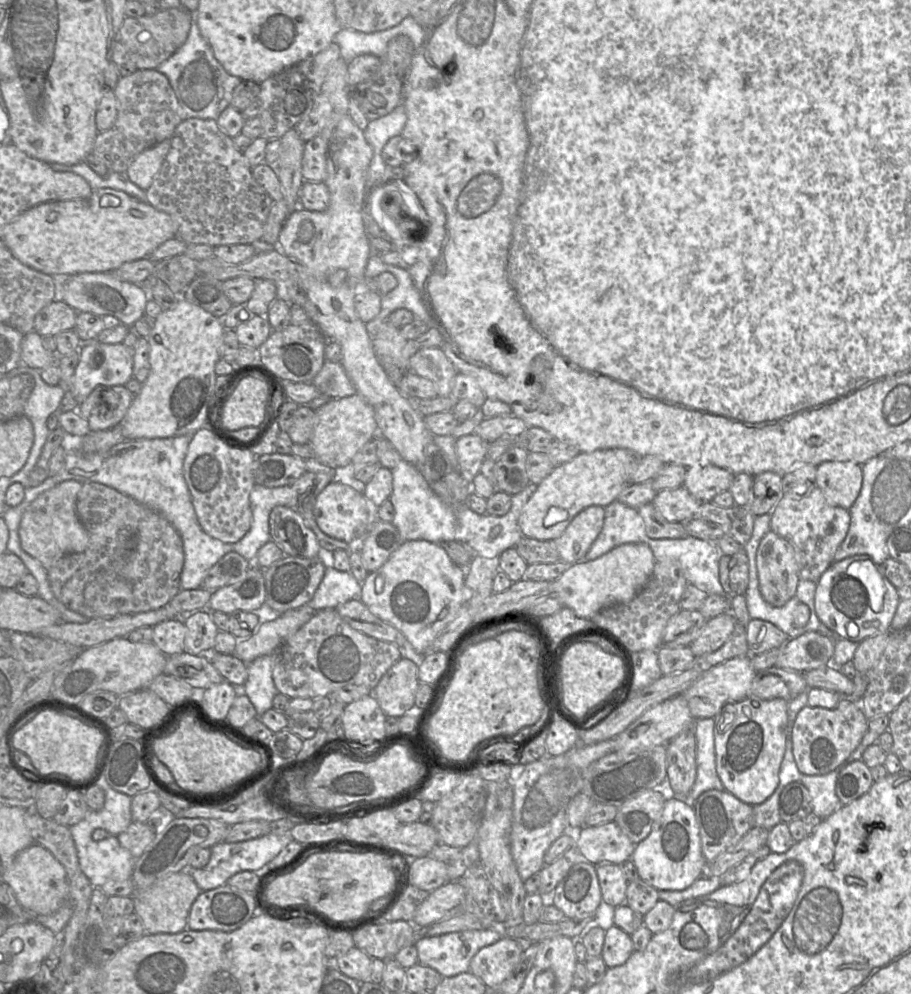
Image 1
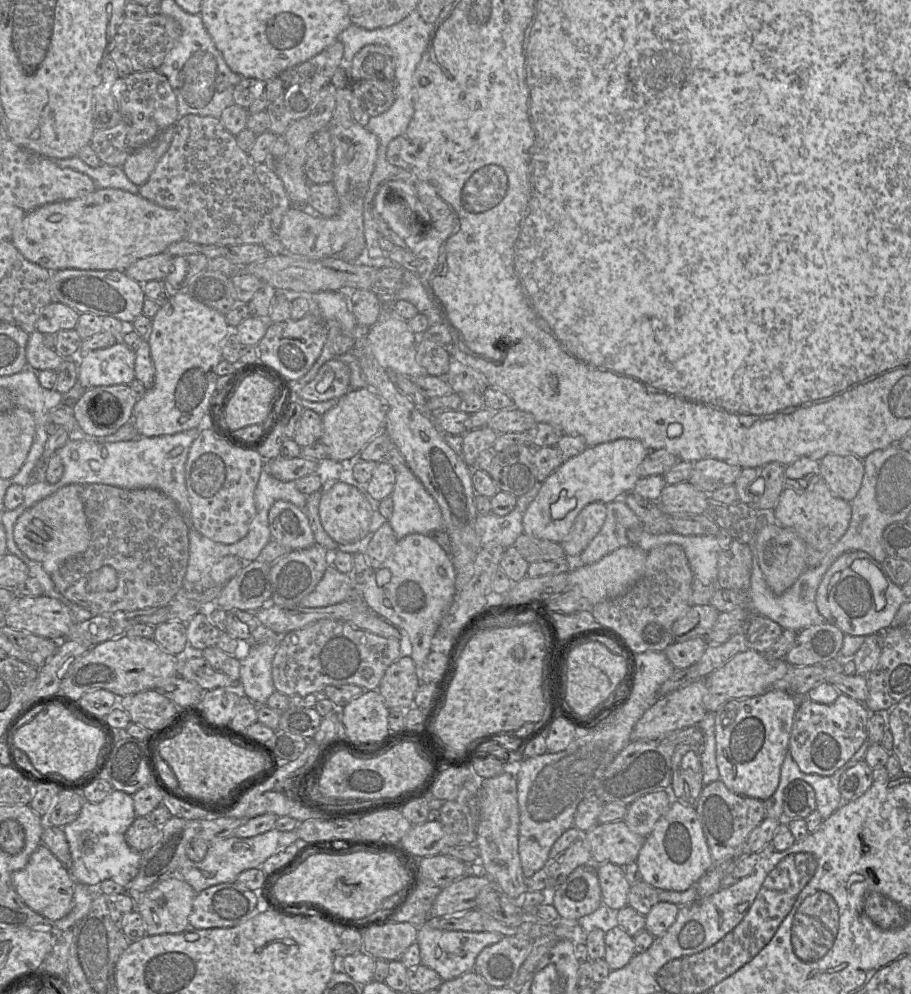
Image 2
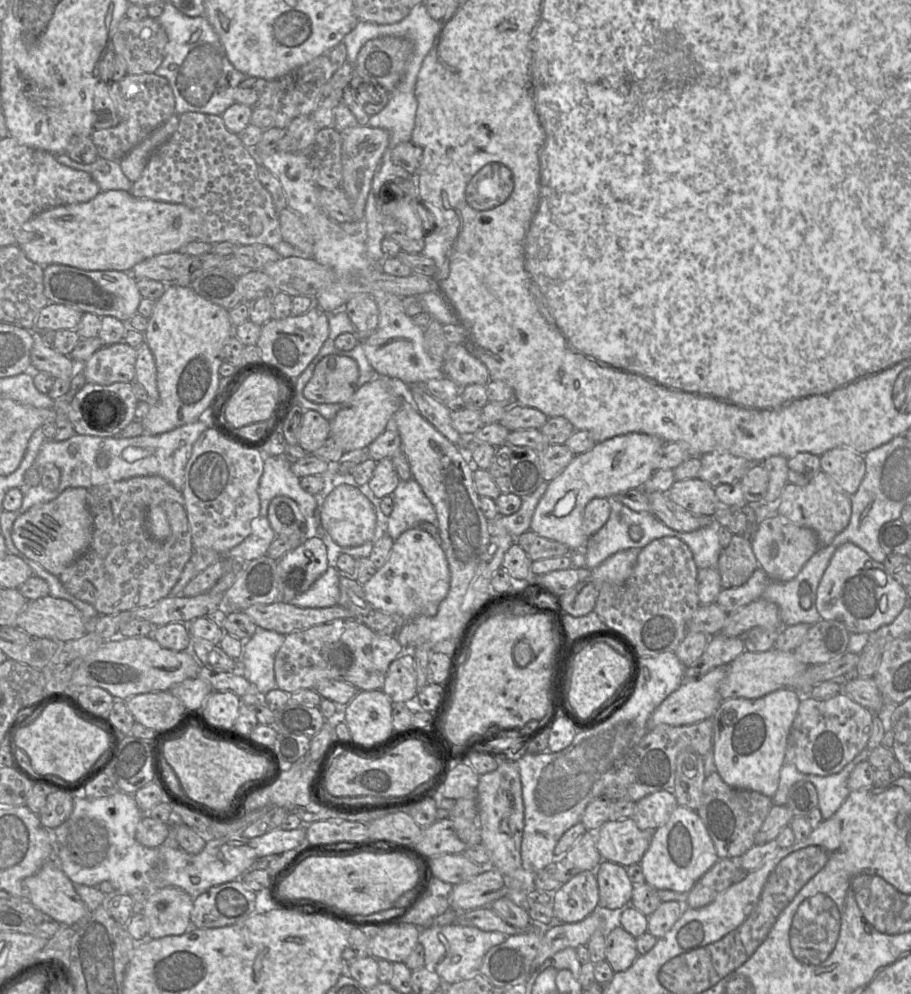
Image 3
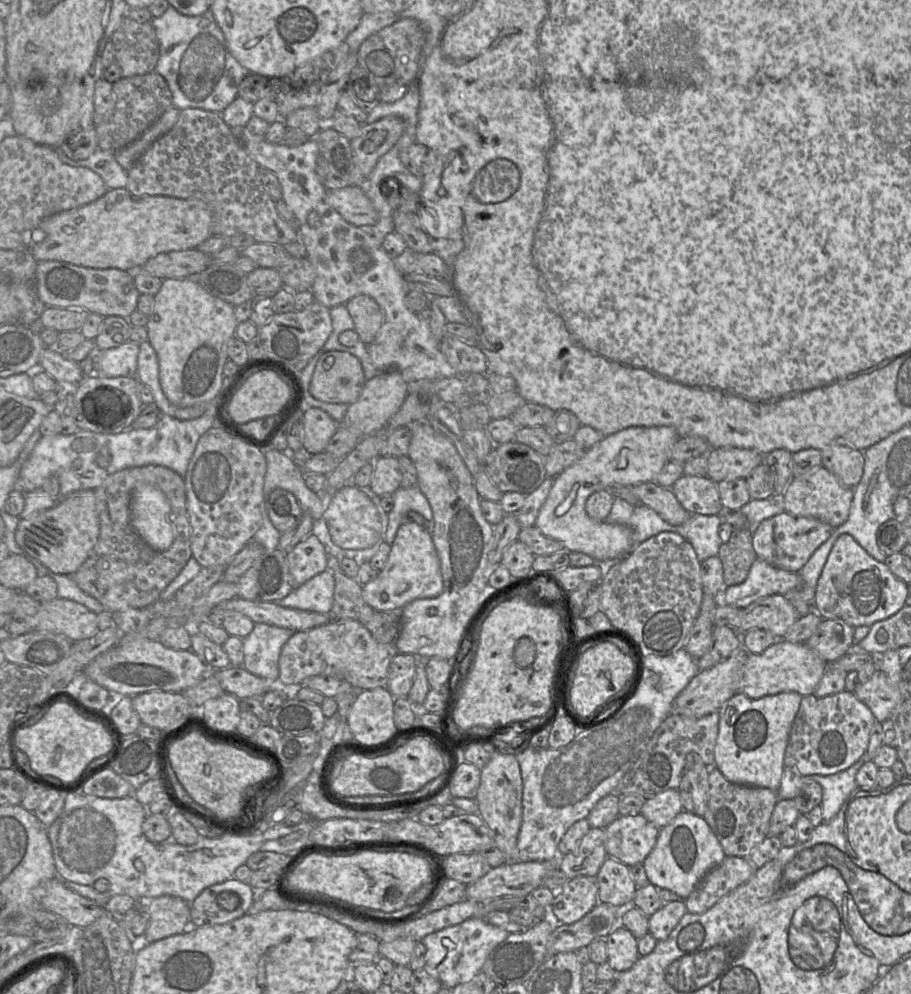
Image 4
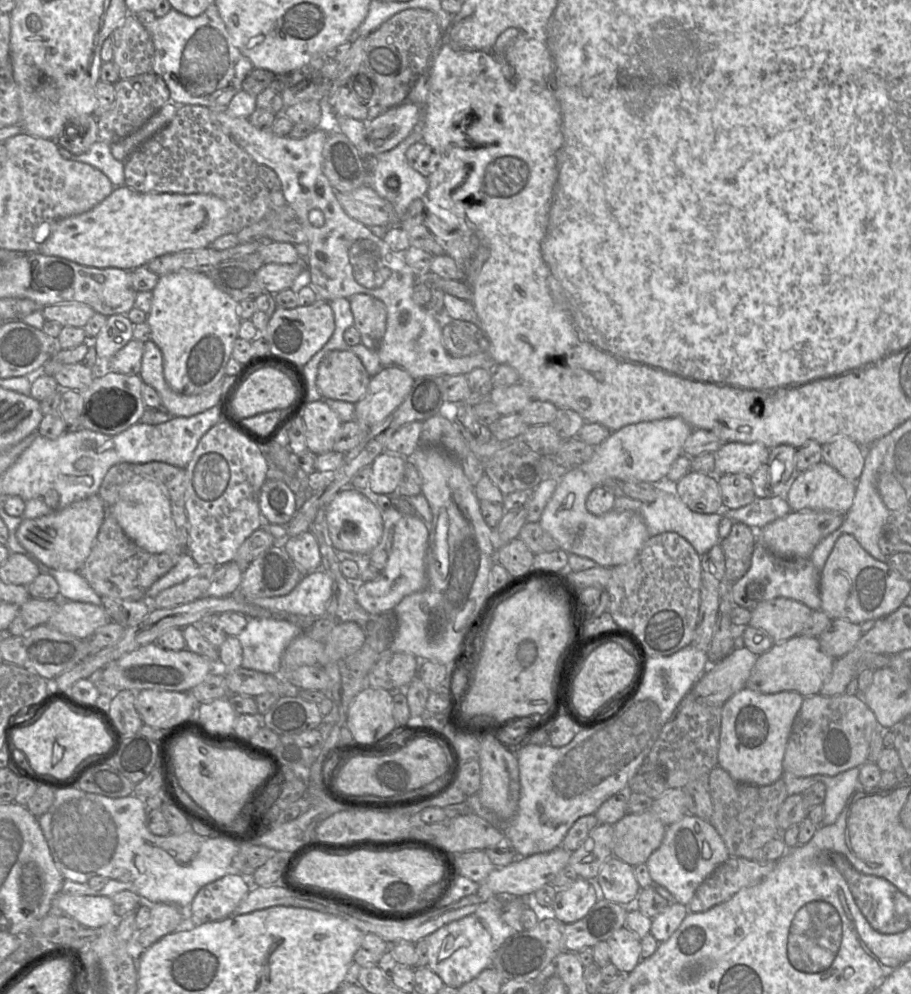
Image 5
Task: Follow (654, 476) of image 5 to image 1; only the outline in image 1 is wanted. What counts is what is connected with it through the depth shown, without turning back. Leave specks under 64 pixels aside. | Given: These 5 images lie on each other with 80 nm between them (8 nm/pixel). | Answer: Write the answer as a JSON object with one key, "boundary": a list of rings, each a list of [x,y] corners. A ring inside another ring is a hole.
{"boundary":[[[612,448],[593,452],[580,452],[572,460],[556,465],[552,472],[537,485],[536,491],[520,513],[518,525],[522,535],[537,540],[553,541],[563,534],[573,518],[585,508],[593,505],[606,507],[616,501],[628,484],[635,484],[630,483],[630,465],[635,457],[638,456],[627,449]]]}

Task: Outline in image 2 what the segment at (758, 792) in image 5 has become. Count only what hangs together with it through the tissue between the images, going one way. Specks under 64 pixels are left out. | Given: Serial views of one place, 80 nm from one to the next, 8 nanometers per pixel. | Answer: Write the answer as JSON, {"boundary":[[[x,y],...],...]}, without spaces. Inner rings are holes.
{"boundary":[[[721,779],[704,786],[695,809],[714,864],[725,860],[734,862],[750,833],[766,818],[764,801],[730,791]]]}

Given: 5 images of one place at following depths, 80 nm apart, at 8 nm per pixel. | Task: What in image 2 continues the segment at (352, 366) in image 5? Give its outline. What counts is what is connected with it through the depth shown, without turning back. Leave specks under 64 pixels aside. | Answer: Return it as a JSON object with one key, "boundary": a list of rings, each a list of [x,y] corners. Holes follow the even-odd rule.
{"boundary":[[[334,358],[321,366],[314,379],[298,391],[298,396],[311,402],[323,402],[340,399],[349,390],[349,366]]]}

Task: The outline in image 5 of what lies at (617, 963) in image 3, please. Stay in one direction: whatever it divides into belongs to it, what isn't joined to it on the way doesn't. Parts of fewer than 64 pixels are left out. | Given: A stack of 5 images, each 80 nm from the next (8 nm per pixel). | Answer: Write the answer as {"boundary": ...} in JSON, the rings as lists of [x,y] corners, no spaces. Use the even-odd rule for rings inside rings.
{"boundary":[[[627,927],[616,930],[606,940],[610,947],[610,960],[620,973],[630,973],[642,959],[641,939]]]}

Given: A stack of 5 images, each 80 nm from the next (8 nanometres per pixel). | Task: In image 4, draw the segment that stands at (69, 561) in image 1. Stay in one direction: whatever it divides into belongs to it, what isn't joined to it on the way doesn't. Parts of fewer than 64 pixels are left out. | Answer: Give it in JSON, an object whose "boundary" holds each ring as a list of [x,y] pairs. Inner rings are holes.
{"boundary":[[[159,465],[126,468],[107,476],[94,490],[94,494],[99,516],[99,536],[89,557],[72,575],[72,579],[83,592],[98,600],[110,613],[131,608],[144,609],[159,599],[160,593],[192,557],[184,478]],[[144,484],[158,488],[170,504],[174,541],[165,551],[157,551],[148,546],[131,525],[132,493],[137,486]]]}

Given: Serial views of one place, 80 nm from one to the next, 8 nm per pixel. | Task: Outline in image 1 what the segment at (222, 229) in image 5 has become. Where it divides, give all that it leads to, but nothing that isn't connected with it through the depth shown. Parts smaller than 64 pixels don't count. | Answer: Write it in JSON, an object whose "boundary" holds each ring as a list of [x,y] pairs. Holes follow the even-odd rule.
{"boundary":[[[112,188],[93,190],[89,197],[44,202],[21,213],[4,229],[1,240],[21,263],[56,279],[79,273],[113,272],[125,263],[143,259],[161,244],[176,237],[176,225],[169,214]]]}

